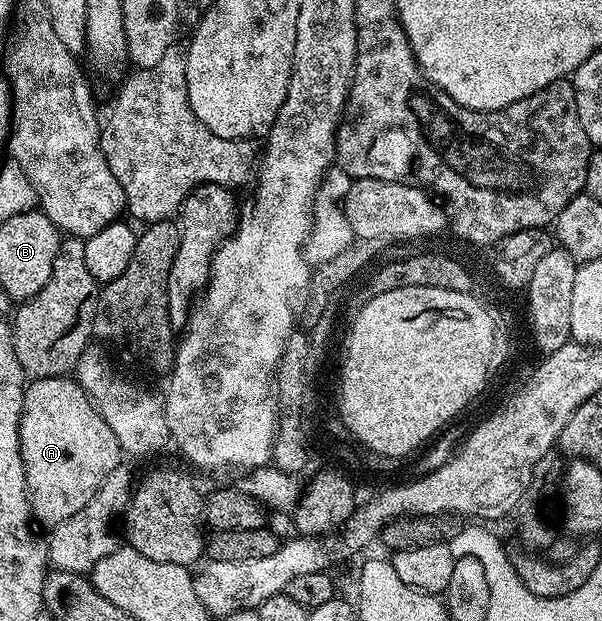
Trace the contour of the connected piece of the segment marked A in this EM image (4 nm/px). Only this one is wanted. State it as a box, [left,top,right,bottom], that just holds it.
[19,376,123,528]

